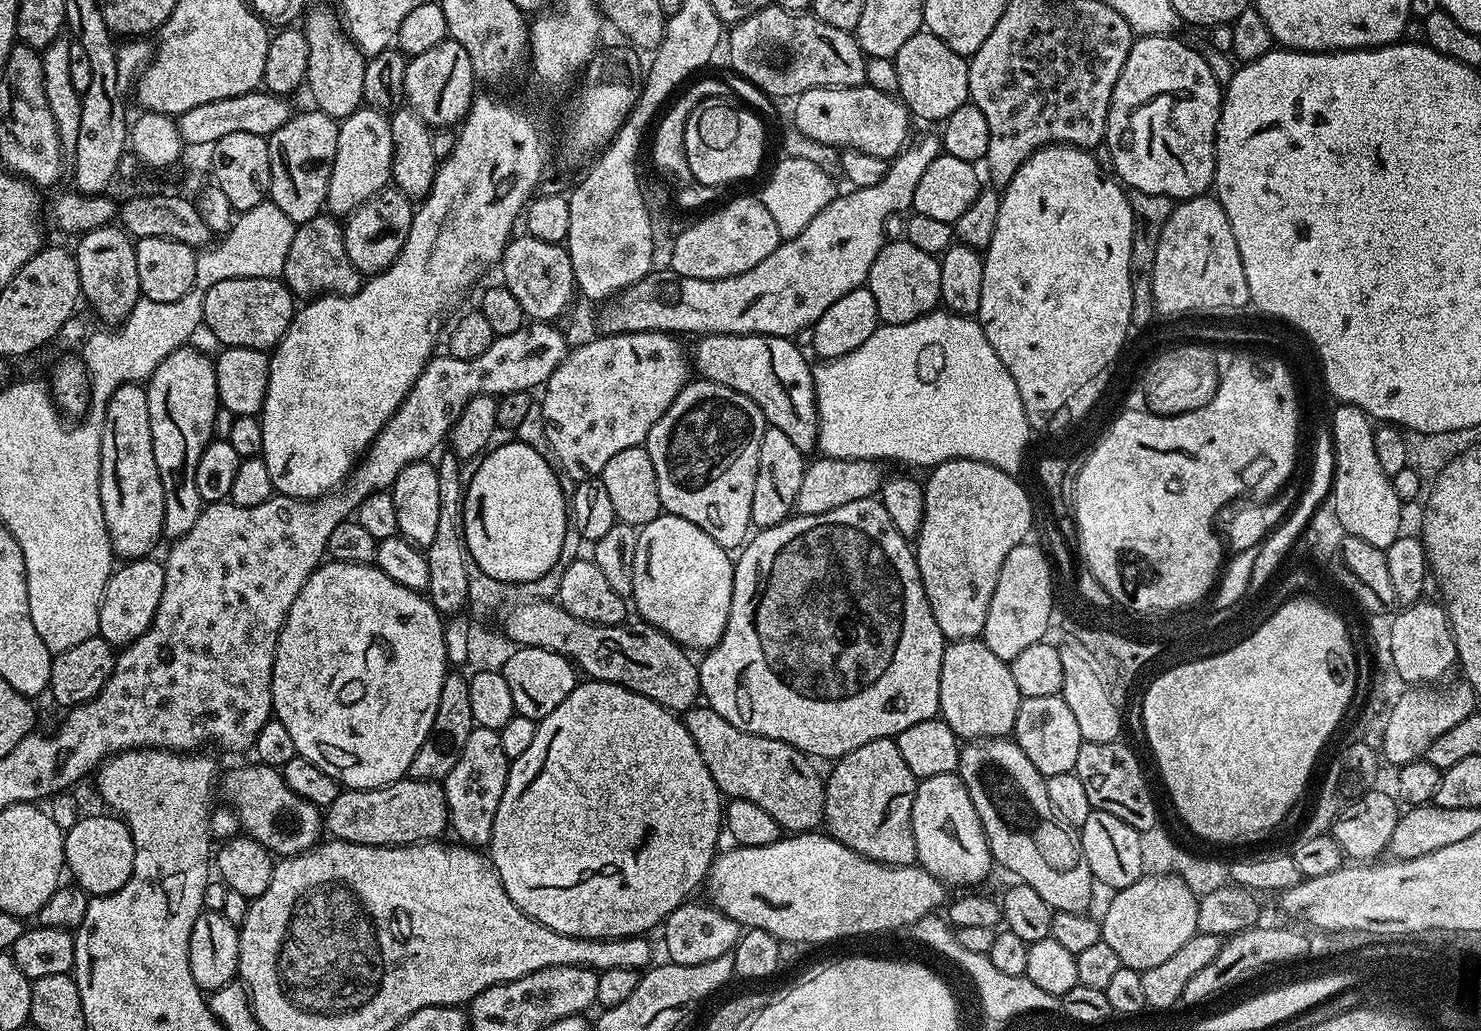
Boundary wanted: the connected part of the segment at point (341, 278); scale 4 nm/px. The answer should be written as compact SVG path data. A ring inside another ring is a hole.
M331 214L310 218L297 227L294 242L286 250L286 266L282 277L293 297L353 296L362 283L362 274L350 262L344 245L344 229L341 221Z

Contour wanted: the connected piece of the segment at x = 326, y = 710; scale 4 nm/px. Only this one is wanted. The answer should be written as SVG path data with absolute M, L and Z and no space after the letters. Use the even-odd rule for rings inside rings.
M329 559L321 563L308 575L307 582L298 590L298 598L294 598L294 606L290 606L290 614L280 631L276 643L276 657L272 671L272 710L275 719L286 726L288 733L294 738L296 755L314 762L318 770L326 770L330 778L340 781L345 789L349 788L381 788L403 780L408 776L410 762L414 762L414 754L418 754L422 742L430 734L430 726L434 726L434 714L438 710L438 698L442 694L442 682L450 671L446 642L444 641L445 621L442 614L432 605L427 595L410 590L394 578L386 578L375 563L356 564L354 561L338 561Z

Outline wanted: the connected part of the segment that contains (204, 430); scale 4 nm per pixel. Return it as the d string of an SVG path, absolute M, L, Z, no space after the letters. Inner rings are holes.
M185 346L171 352L146 382L154 462L158 462L158 474L162 478L164 491L164 536L169 541L184 536L186 530L190 530L190 526L194 526L200 517L202 501L194 482L194 474L198 474L198 458L202 458L202 450L206 450L206 446L214 439L214 418L216 409L220 407L213 357L203 356L198 349L192 347Z

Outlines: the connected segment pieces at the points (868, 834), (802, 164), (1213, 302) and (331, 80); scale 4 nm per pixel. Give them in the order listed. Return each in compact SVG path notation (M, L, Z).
M895 739L866 742L866 746L839 757L831 768L824 785L827 835L880 864L916 864L912 807L918 781L910 774Z
M780 158L776 164L776 169L768 176L768 181L764 184L764 193L759 193L758 198L770 210L770 215L774 217L774 222L778 225L778 234L781 241L794 238L810 226L814 217L826 210L826 206L831 200L836 199L838 189L832 185L833 177L824 172L814 162L806 162L806 158Z
M1215 195L1195 196L1173 207L1166 226L1162 226L1162 238L1158 238L1158 254L1154 254L1152 293L1157 313L1176 316L1172 318L1183 317L1183 312L1236 312L1249 307L1238 242L1234 242L1226 210Z
M316 8L310 12L302 20L302 31L306 44L310 46L306 88L312 91L312 100L316 103L313 105L332 120L339 122L354 114L354 110L364 104L366 57L348 37L339 15L333 9L331 12L328 8Z

